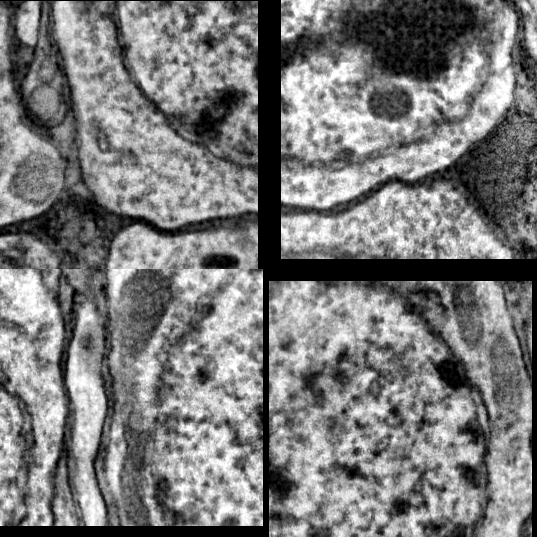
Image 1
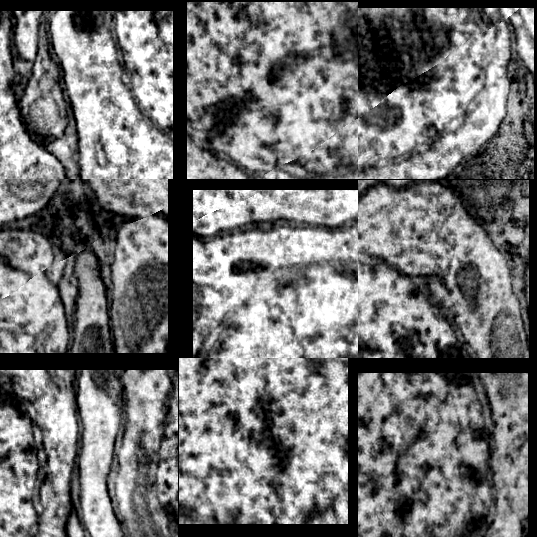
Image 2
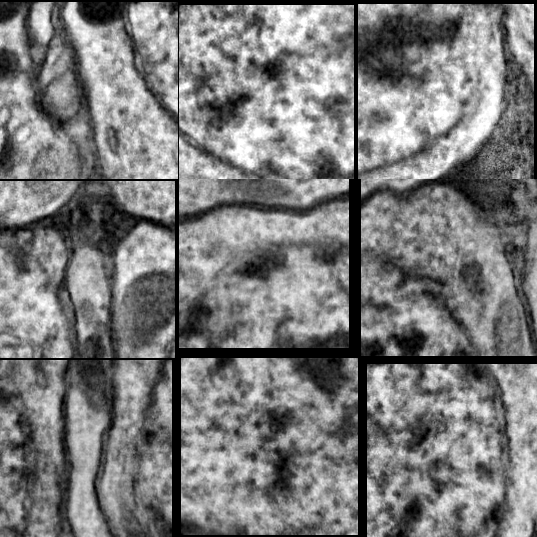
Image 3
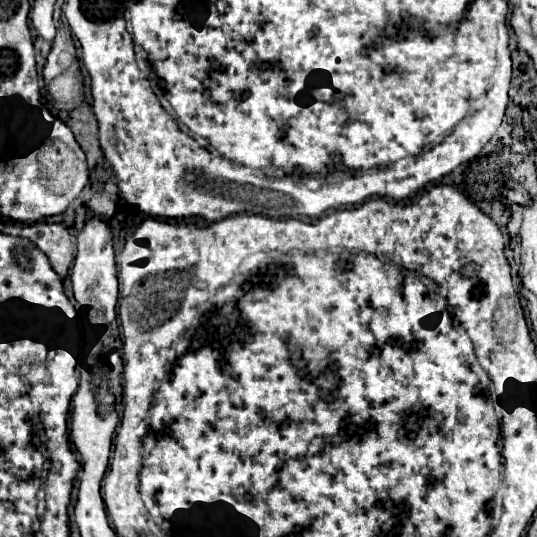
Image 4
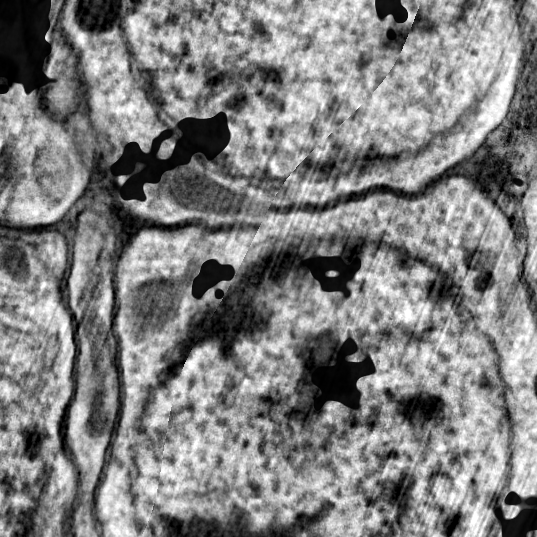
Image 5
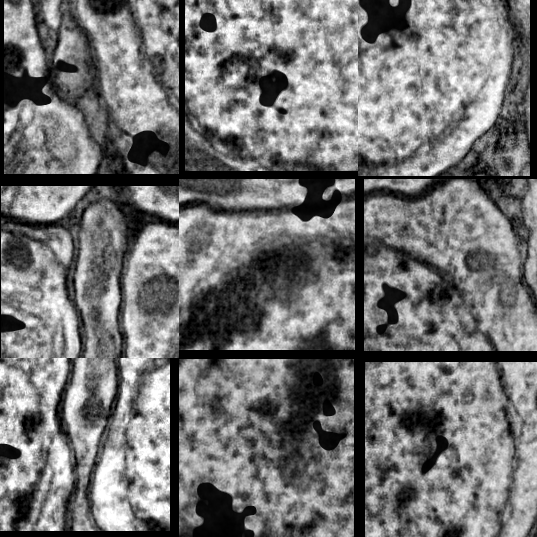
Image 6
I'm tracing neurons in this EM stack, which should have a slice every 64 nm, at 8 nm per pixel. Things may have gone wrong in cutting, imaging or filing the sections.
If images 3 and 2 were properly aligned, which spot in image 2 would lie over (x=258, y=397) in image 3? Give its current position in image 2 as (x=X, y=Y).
(x=253, y=382)

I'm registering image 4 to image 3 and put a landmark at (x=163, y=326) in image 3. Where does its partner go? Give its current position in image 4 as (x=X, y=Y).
(x=168, y=325)

